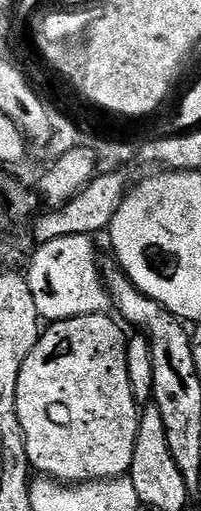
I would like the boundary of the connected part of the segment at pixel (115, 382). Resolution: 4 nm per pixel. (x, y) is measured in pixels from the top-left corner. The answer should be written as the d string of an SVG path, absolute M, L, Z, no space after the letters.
M102 313L49 323L42 330L41 338L31 349L27 361L23 361L23 369L19 369L17 416L25 438L29 466L34 472L66 485L128 476L135 457L139 404L127 373L129 345L127 335L121 332L122 324L109 317Z

